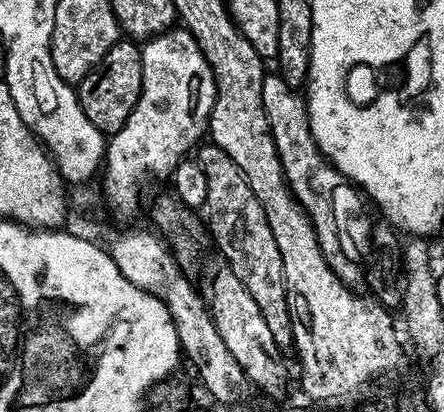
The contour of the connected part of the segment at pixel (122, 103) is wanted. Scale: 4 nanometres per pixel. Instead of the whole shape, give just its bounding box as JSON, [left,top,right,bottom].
[78,40,142,136]

